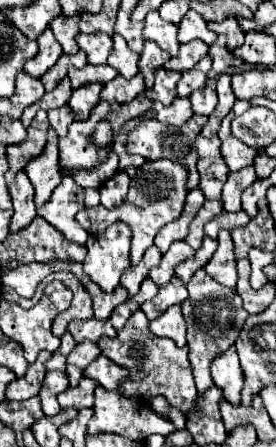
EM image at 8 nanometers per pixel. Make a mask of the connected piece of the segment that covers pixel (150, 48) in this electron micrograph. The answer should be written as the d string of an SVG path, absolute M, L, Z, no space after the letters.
M144 41L144 51L140 53L138 69L142 71L142 75L146 79L146 87L154 85L154 71L158 67L162 67L168 59L170 59L170 55L166 51L162 51L154 41Z

